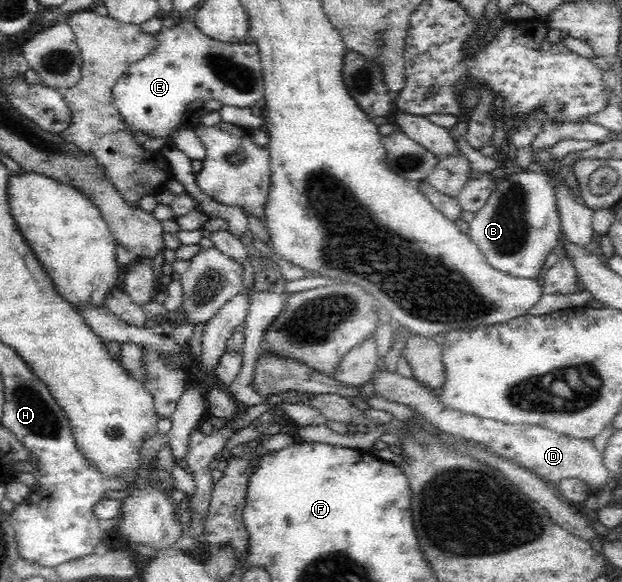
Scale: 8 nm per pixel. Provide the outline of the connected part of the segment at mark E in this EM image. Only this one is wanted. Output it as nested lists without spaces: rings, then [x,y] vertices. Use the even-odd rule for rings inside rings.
[[[182,21],[172,27],[162,26],[154,37],[154,49],[144,55],[142,59],[129,66],[128,71],[114,84],[113,102],[122,121],[130,128],[130,133],[142,133],[149,139],[167,138],[166,146],[174,146],[182,151],[191,160],[202,161],[205,147],[200,138],[193,132],[183,129],[187,120],[187,113],[192,104],[199,101],[214,99],[220,105],[232,107],[251,108],[258,105],[264,97],[263,67],[258,46],[251,40],[240,43],[226,43],[204,35],[194,22]]]

